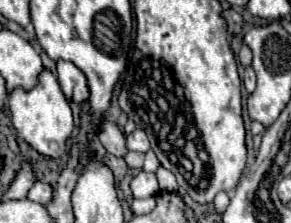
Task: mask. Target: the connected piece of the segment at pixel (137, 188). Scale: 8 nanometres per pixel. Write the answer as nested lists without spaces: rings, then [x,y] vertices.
[[[138,172],[132,180],[132,194],[134,198],[148,198],[148,196],[154,196],[158,192],[158,180],[156,180],[156,174],[150,174],[150,172]]]

